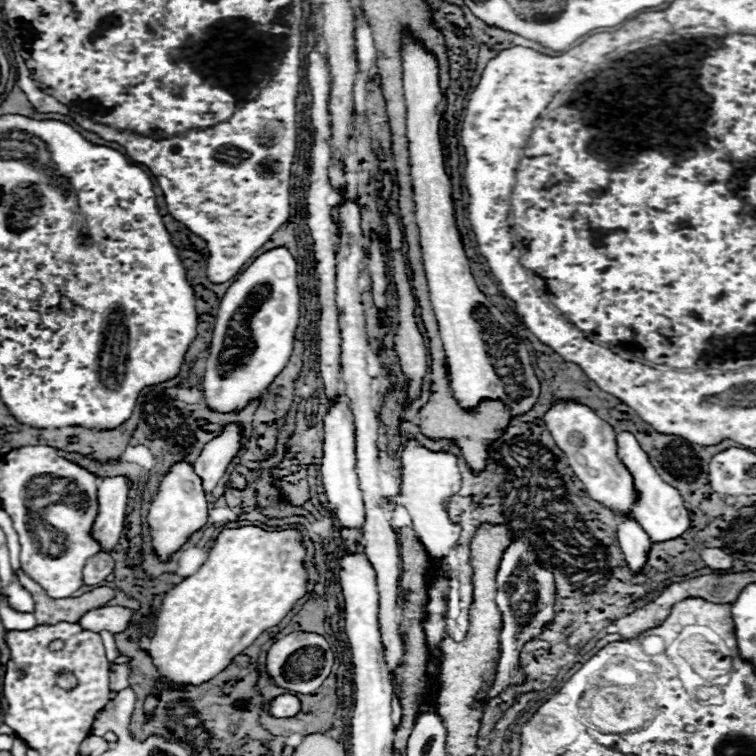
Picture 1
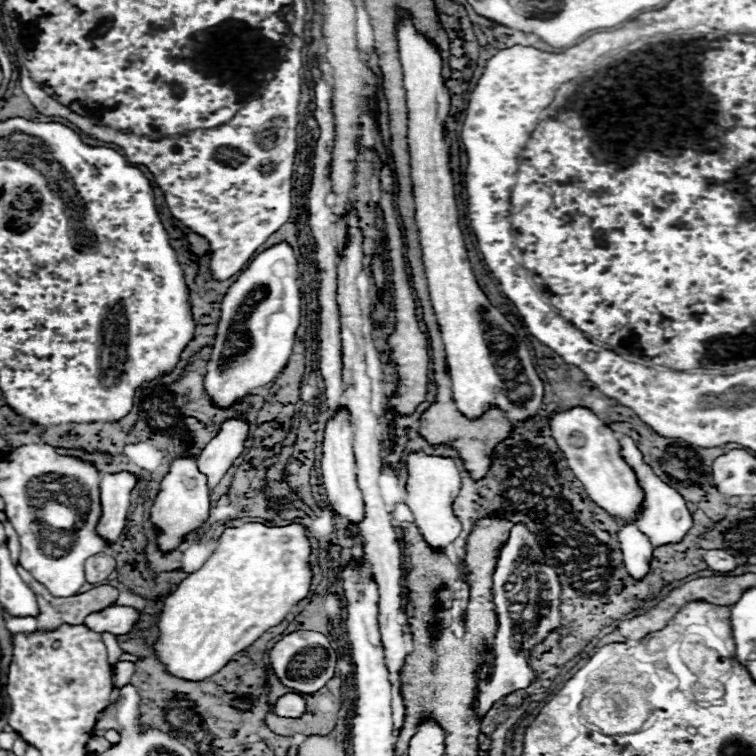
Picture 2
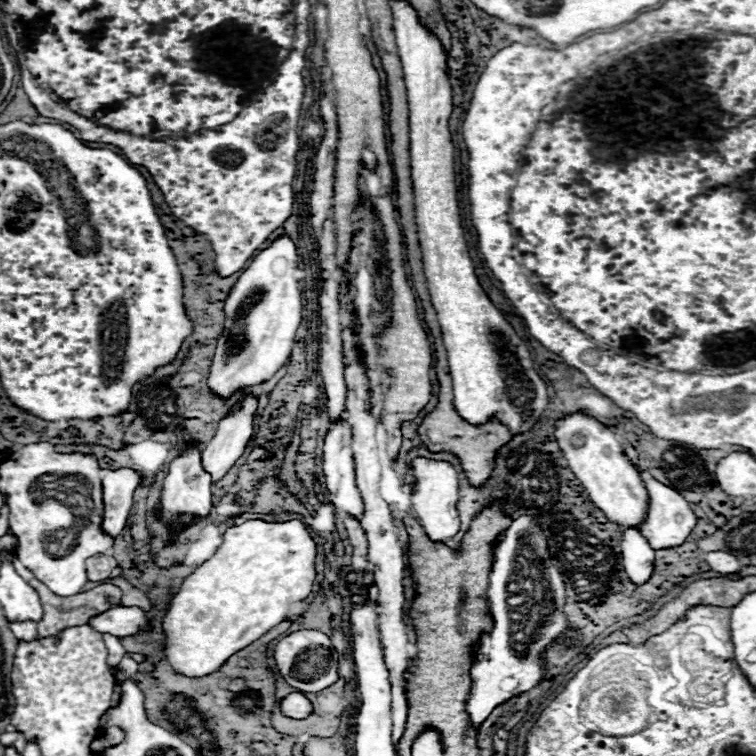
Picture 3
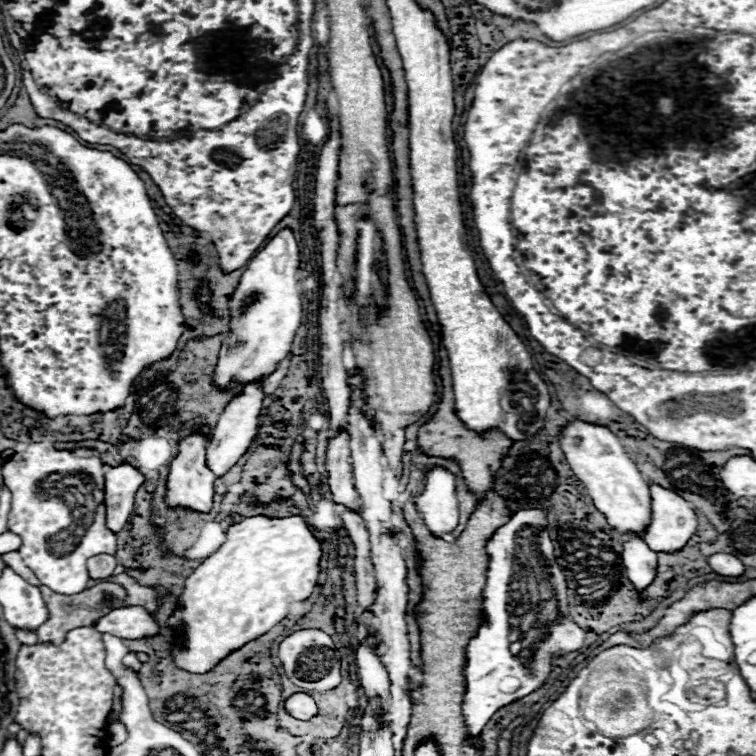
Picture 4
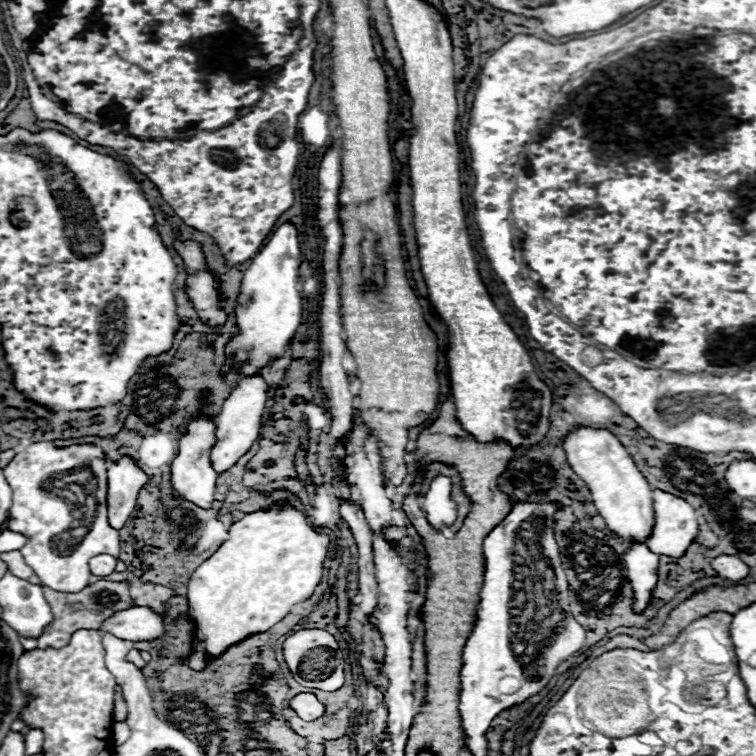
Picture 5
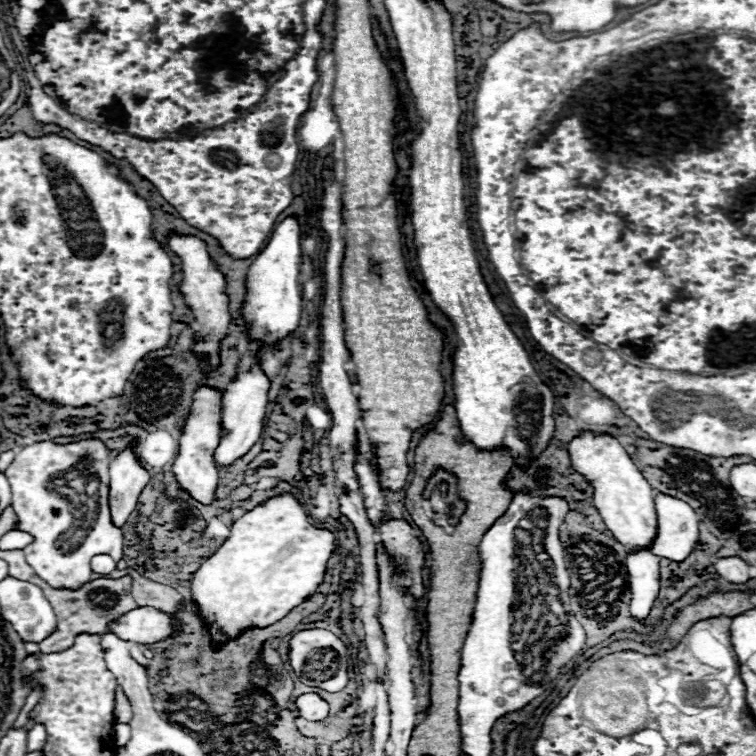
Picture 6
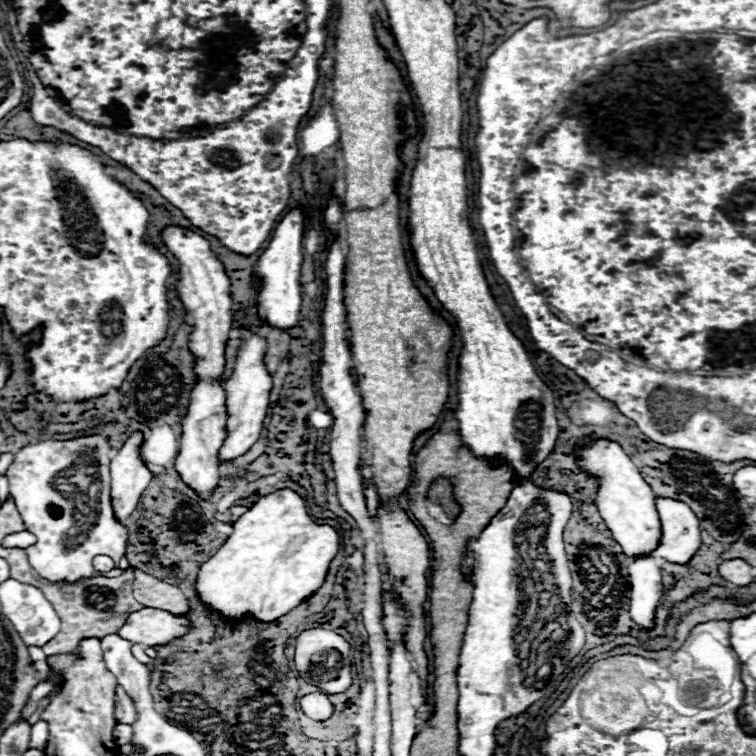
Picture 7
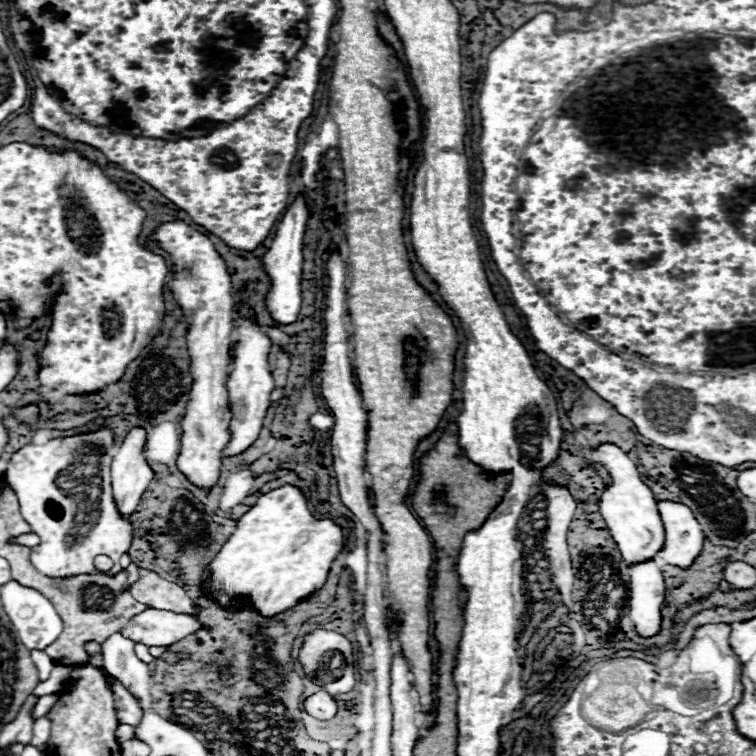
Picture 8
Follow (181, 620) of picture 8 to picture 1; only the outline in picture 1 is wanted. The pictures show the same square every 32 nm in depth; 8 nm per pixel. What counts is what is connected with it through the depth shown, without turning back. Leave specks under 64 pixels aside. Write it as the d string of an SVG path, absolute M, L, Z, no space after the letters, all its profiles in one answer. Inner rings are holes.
M104 606L104 608L96 608L96 610L86 612L78 620L78 624L86 630L92 630L92 632L108 630L108 632L116 634L116 632L122 632L126 628L130 618L132 618L132 610L128 610L128 608Z

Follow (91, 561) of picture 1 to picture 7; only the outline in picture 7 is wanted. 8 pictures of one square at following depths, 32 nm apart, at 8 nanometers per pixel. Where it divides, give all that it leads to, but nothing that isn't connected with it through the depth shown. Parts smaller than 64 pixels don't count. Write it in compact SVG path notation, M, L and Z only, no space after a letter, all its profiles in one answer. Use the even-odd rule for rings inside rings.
M96 556L94 560L92 560L92 564L94 564L94 570L96 572L100 572L100 574L106 574L106 572L110 572L114 566L116 566L116 562L110 558L110 556Z

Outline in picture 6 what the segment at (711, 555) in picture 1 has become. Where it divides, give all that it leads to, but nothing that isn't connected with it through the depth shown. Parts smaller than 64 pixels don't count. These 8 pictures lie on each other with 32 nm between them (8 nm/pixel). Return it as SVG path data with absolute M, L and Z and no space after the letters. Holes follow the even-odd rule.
M736 556L718 558L718 560L714 562L714 568L716 568L716 572L718 572L722 578L726 578L726 580L730 580L730 582L736 582L736 584L744 584L744 582L746 582L748 578L752 578L752 574L754 574L754 568L748 566L744 560L736 558Z

